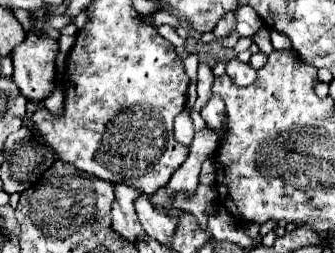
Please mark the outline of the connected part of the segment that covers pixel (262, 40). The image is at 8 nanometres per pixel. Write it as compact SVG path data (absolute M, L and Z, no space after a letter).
M261 26L261 30L255 34L255 38L253 38L253 42L259 46L259 50L261 50L261 46L263 46L263 52L269 56L275 48L273 48L273 45L270 40L270 34L271 30L267 28L267 26Z

